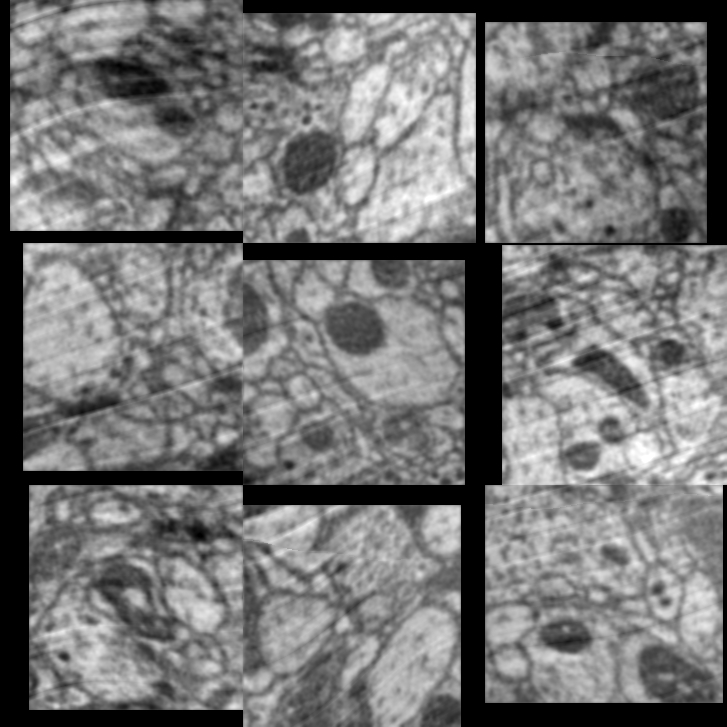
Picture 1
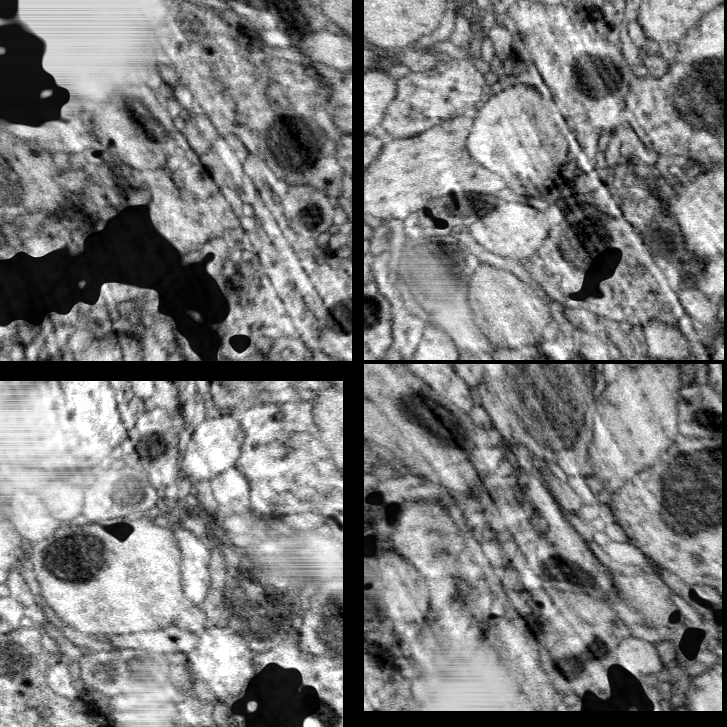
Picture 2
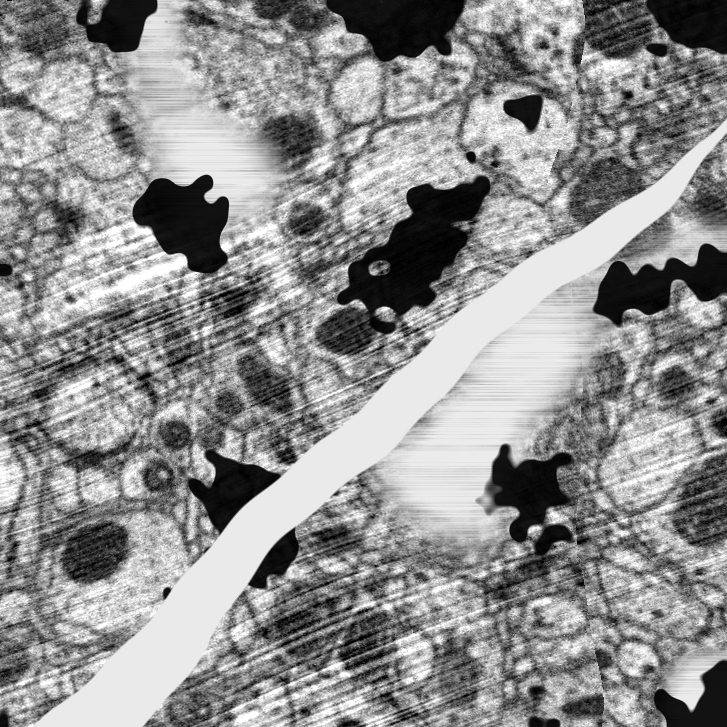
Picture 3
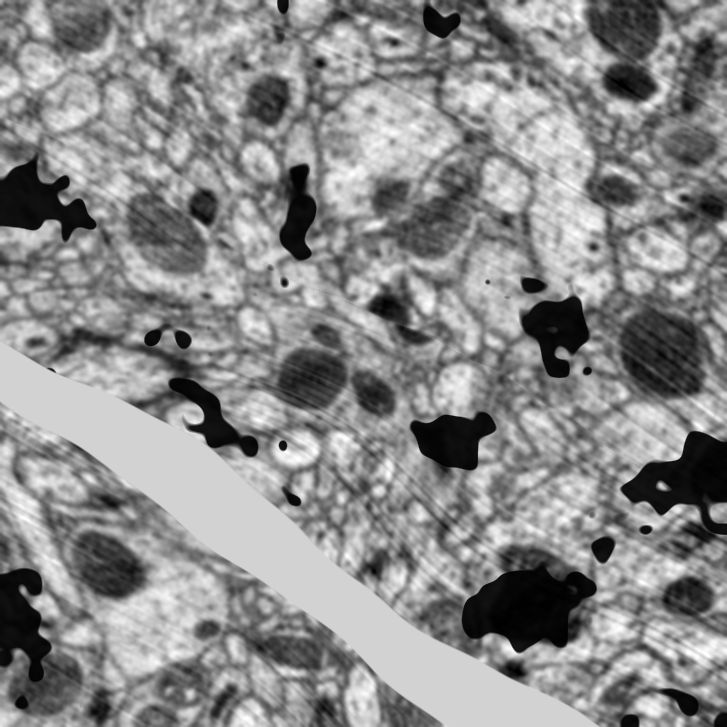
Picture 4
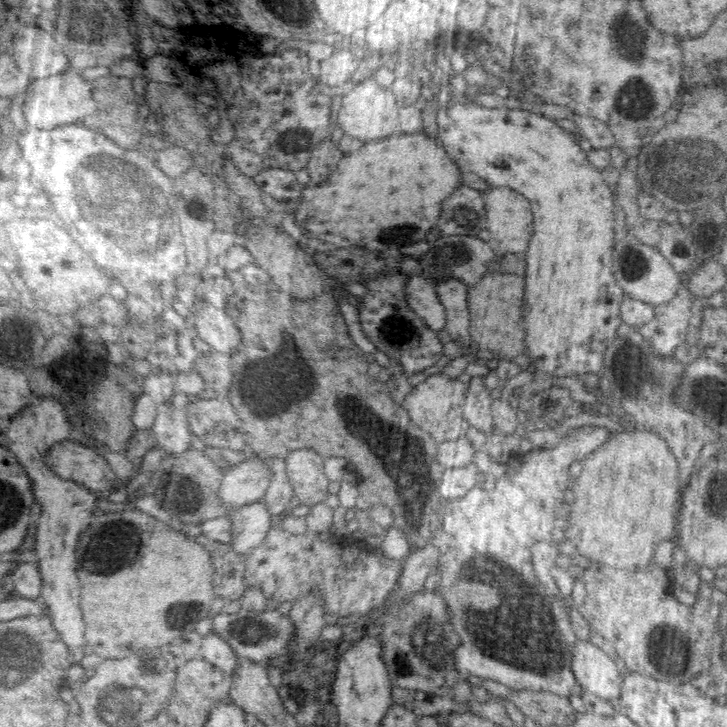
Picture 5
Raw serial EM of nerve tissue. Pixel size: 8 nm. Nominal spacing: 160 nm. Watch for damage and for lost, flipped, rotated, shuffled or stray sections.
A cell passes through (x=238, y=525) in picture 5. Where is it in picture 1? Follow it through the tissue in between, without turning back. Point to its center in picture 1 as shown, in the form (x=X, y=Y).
(x=509, y=663)

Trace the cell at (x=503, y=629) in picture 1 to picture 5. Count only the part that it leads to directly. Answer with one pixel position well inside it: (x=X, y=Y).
(x=245, y=484)

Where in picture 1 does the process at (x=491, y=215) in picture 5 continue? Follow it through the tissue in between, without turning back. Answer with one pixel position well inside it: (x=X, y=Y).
(x=286, y=534)

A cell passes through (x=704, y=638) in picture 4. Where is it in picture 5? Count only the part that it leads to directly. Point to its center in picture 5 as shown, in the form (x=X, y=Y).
(x=682, y=725)

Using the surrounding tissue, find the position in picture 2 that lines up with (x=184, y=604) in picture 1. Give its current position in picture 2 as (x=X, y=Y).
(x=397, y=584)

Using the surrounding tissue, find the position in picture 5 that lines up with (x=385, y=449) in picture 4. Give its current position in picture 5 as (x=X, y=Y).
(x=357, y=463)

